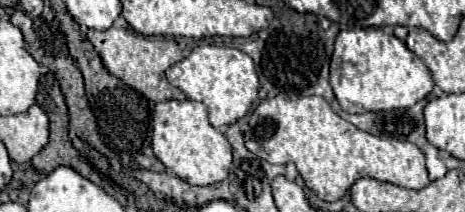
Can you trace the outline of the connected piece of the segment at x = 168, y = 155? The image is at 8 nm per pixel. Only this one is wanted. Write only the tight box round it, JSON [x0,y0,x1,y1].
[151,100,231,186]

